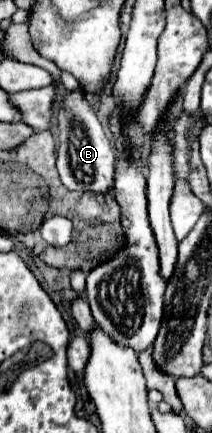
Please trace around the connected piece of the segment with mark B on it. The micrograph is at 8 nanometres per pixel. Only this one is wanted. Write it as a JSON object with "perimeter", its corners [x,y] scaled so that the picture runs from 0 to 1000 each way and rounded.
{"perimeter":[[[344,210],[307,224],[297,247],[269,266],[278,279],[278,339],[269,339],[269,395],[288,418],[335,441],[439,441],[495,446],[533,432],[533,395],[542,395],[542,358],[552,344],[495,316],[495,303],[448,270],[448,256],[401,233],[392,215]]]}

